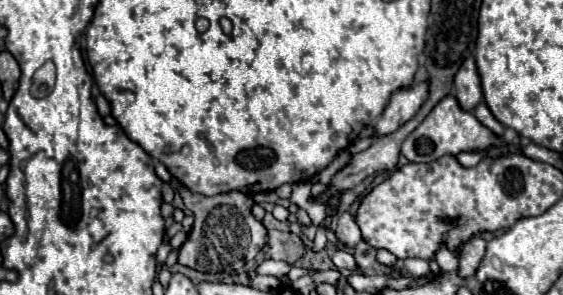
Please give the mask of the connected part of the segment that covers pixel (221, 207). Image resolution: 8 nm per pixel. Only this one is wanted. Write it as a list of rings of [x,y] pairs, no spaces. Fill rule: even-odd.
[[[173,179],[173,187],[181,191],[185,207],[193,211],[193,217],[195,217],[193,229],[187,241],[179,249],[177,261],[181,265],[201,273],[235,273],[235,267],[241,267],[241,263],[255,259],[255,255],[267,245],[269,241],[267,227],[253,217],[251,207],[255,205],[255,201],[249,195],[233,191],[233,193],[221,193],[215,197],[205,197],[205,195],[187,191],[175,179]]]

